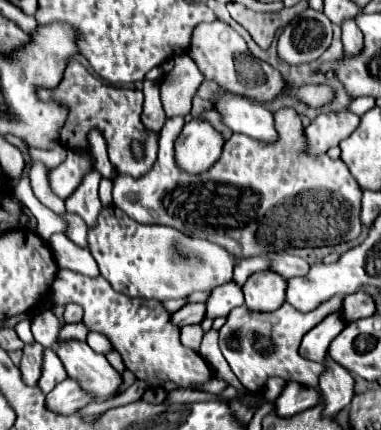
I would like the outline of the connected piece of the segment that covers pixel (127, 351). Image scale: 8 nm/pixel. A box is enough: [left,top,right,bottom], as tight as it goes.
[51,270,211,388]

